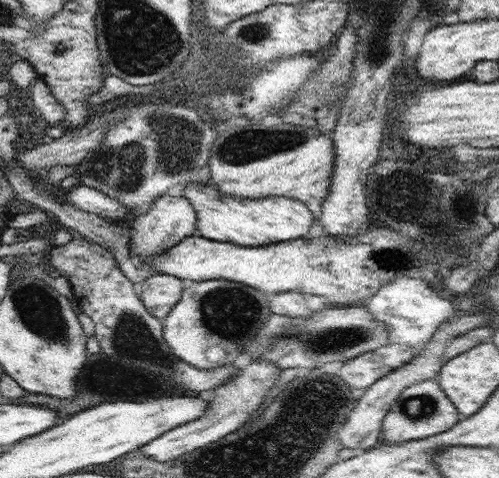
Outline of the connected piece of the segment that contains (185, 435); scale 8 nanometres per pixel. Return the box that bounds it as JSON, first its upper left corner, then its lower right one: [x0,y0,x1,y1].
[141,359,282,462]

